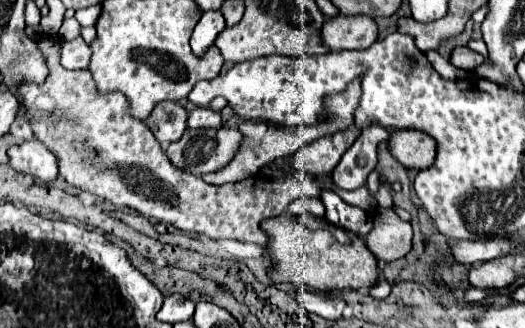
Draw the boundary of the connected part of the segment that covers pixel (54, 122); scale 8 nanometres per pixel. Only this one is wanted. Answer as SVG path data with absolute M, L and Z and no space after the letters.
M41 34L37 38L39 50L47 58L49 76L43 86L35 86L35 82L19 86L19 98L27 124L35 138L53 152L59 174L67 184L87 190L117 208L135 208L145 218L155 218L185 232L255 244L267 242L267 236L259 230L263 218L279 216L297 198L319 196L323 182L305 174L287 174L281 180L257 174L237 184L211 186L175 168L167 162L169 158L151 130L141 120L129 116L123 94L109 92L99 96L89 70L67 70L61 66L61 44L63 40L57 36Z

